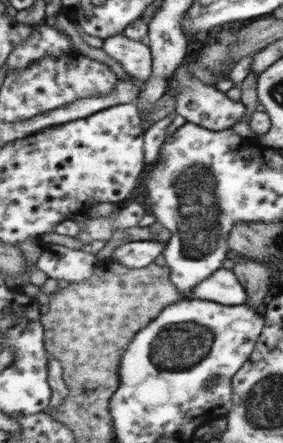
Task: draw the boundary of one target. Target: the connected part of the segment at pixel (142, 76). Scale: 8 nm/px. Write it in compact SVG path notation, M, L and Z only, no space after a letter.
M122 33L102 39L103 53L115 59L129 76L139 78L144 84L151 71L150 51L145 41L130 40Z

